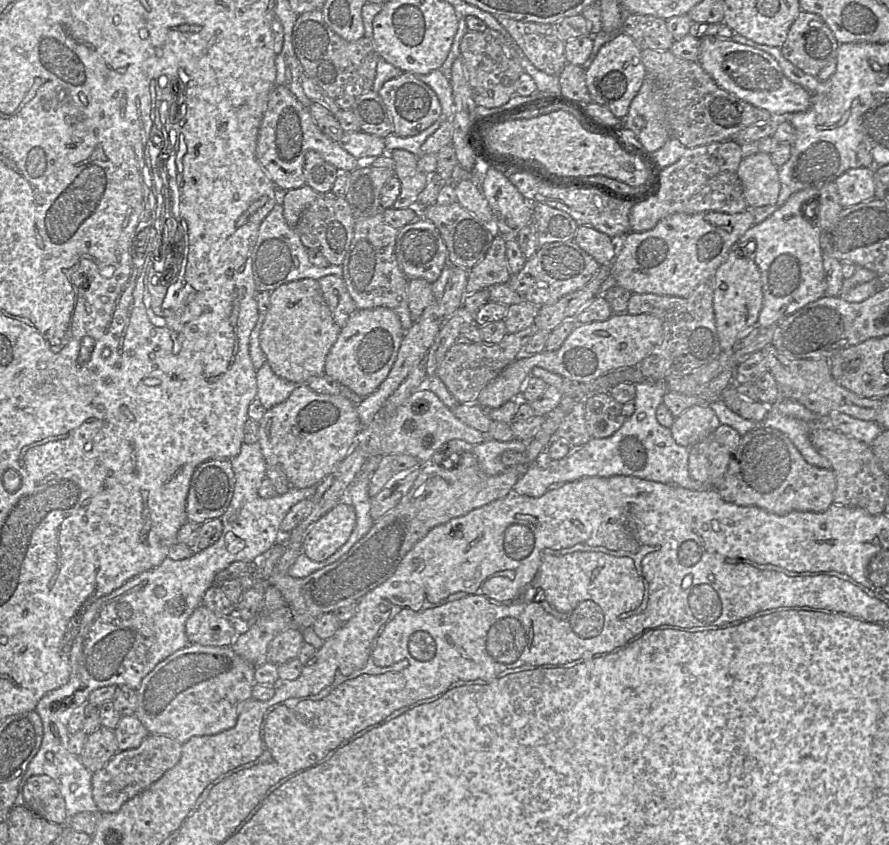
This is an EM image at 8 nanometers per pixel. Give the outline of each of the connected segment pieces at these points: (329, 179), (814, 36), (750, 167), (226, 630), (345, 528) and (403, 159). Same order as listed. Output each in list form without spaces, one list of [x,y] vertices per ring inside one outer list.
[[[308,151],[304,157],[303,174],[306,185],[319,194],[331,192],[339,171],[317,152]]]
[[[801,10],[780,51],[794,66],[816,77],[824,66],[836,61],[838,46],[832,31],[820,16]]]
[[[758,151],[742,158],[737,174],[749,208],[776,203],[780,193],[778,168],[768,153]]]
[[[203,605],[187,619],[185,633],[190,644],[205,647],[230,646],[237,635],[232,618],[217,617]]]
[[[345,499],[338,502],[308,530],[302,553],[315,562],[326,560],[347,542],[355,522],[354,507]]]
[[[397,149],[391,152],[391,157],[394,161],[394,173],[401,184],[400,194],[391,208],[403,209],[415,206],[430,175],[419,170],[419,157],[409,151]]]

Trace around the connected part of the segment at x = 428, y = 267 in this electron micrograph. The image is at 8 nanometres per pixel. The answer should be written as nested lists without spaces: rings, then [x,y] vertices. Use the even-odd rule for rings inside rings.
[[[419,217],[398,230],[395,256],[407,279],[422,278],[430,284],[439,278],[444,266],[449,264],[448,251],[437,227],[424,217]]]

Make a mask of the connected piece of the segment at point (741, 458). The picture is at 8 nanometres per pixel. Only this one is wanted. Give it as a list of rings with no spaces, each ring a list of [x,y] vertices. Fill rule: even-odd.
[[[758,428],[742,436],[723,479],[713,489],[727,502],[756,506],[777,515],[823,512],[834,503],[836,478],[832,469],[807,463],[784,433],[771,428]]]

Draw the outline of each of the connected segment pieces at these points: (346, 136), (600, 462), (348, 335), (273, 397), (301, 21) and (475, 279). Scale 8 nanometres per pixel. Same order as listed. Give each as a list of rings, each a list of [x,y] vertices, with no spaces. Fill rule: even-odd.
[[[344,132],[339,144],[345,151],[356,159],[368,161],[369,166],[376,157],[384,155],[386,152],[383,138],[364,132]]]
[[[645,380],[635,384],[634,413],[622,427],[607,438],[592,438],[566,457],[553,460],[548,454],[539,456],[528,466],[525,474],[515,483],[512,493],[539,497],[553,484],[565,484],[586,477],[636,476],[645,480],[676,485],[690,490],[711,489],[692,479],[688,470],[690,448],[674,440],[671,429],[662,426],[656,411],[668,392],[665,382]]]
[[[386,307],[357,310],[340,330],[324,366],[324,374],[351,389],[361,398],[375,392],[387,378],[404,337],[396,313]]]
[[[266,362],[256,371],[256,380],[256,398],[266,410],[287,400],[298,386],[296,383],[277,376]]]
[[[313,10],[298,16],[292,42],[305,76],[317,84],[341,110],[351,110],[360,95],[372,90],[380,58],[372,38],[364,36],[357,41],[346,41],[329,28],[321,10]]]
[[[496,235],[485,257],[469,270],[465,297],[493,285],[506,284],[511,276],[506,257],[506,239]]]

